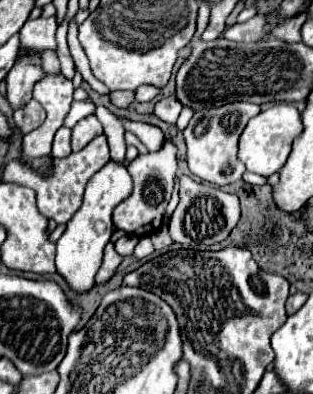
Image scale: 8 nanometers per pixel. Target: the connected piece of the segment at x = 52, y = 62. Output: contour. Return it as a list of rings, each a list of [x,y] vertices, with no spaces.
[[[43,50],[42,52],[42,67],[50,74],[61,70],[59,59],[56,53],[52,50]]]

